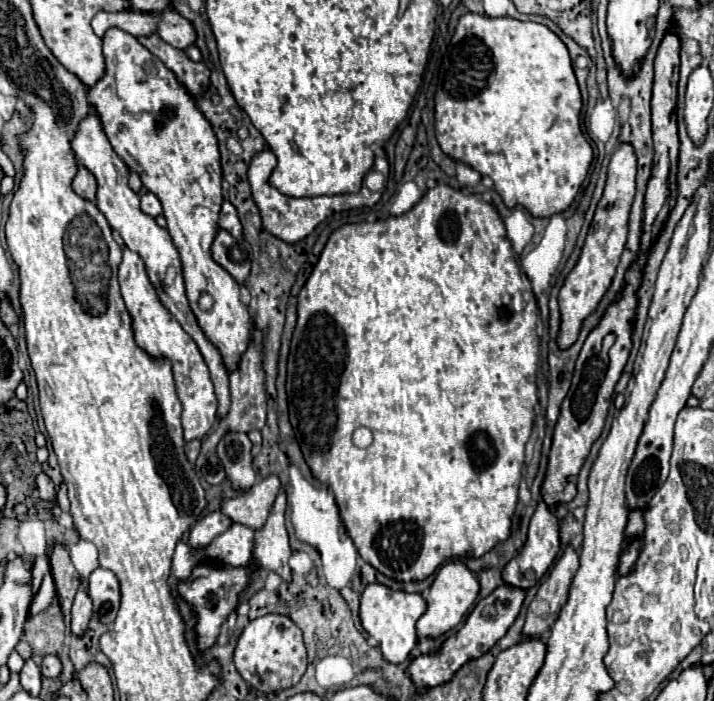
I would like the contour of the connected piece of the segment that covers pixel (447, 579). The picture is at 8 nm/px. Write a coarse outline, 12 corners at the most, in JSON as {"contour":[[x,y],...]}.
{"contour":[[446,562],[432,582],[418,634],[434,638],[464,620],[478,580]]}

